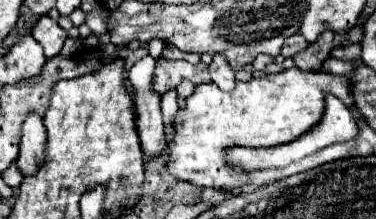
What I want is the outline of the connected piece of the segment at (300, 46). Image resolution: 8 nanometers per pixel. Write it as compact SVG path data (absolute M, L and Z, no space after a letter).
M300 33L292 35L292 37L288 37L288 41L282 47L282 57L294 57L296 53L304 51L306 47L308 47L308 41Z

